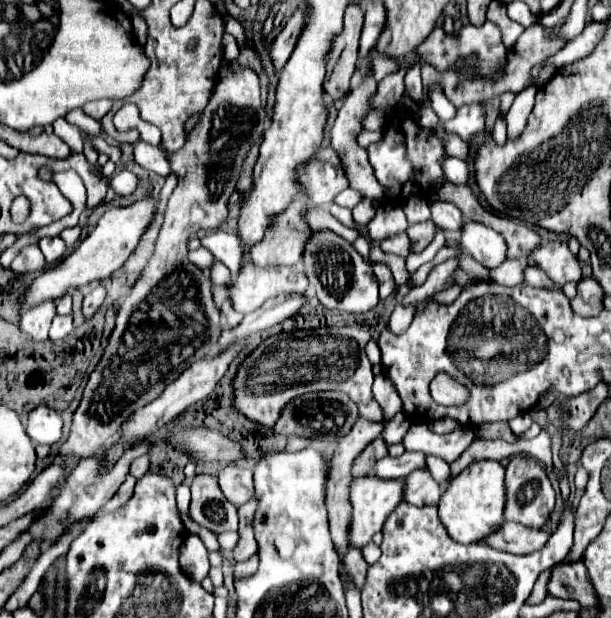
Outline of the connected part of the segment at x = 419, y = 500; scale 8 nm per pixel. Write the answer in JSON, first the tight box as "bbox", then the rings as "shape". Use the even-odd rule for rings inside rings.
{"bbox":[404,471,440,507],"shape":[[[412,471],[406,479],[406,491],[404,491],[404,501],[416,507],[424,505],[436,505],[440,499],[440,489],[438,483],[432,479],[430,471]]]}

